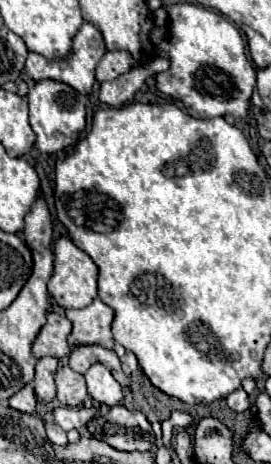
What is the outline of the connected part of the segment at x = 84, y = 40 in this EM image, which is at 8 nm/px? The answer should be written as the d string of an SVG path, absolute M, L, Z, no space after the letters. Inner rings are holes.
M84 22L82 28L78 30L78 34L74 36L74 46L72 46L68 58L62 58L62 60L56 60L56 62L54 60L46 62L44 58L30 54L26 68L28 68L28 74L34 80L42 80L42 78L56 80L56 82L64 82L64 84L72 86L74 90L78 90L82 94L90 94L92 88L94 88L94 82L96 82L94 68L100 62L100 58L104 56L104 52L106 52L106 46L102 44L102 36L98 36L98 30L92 24Z

